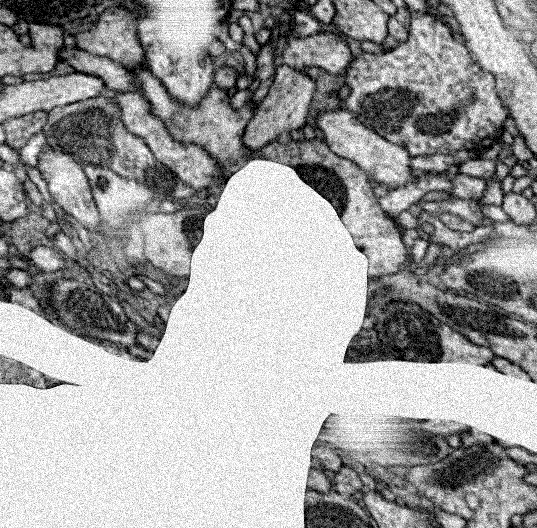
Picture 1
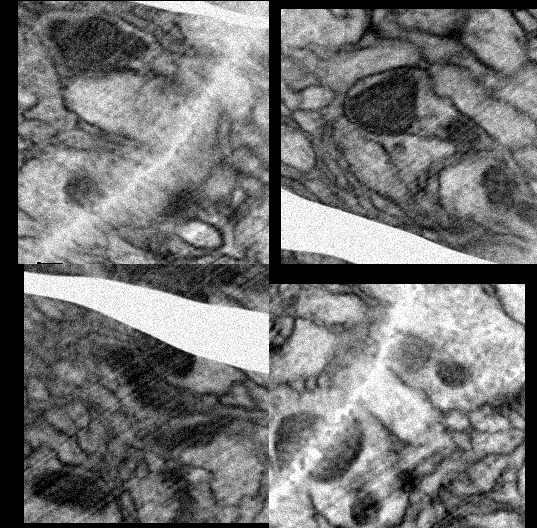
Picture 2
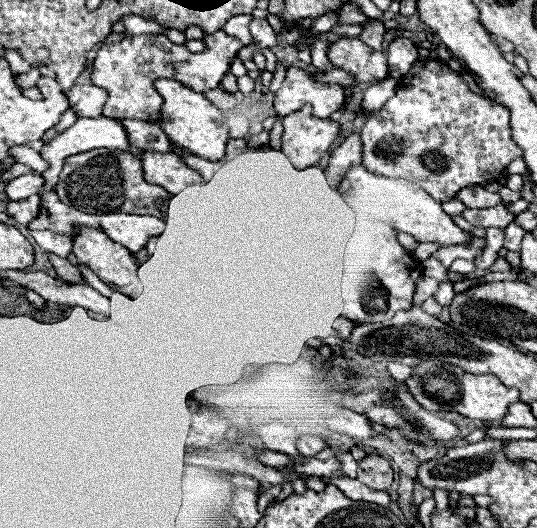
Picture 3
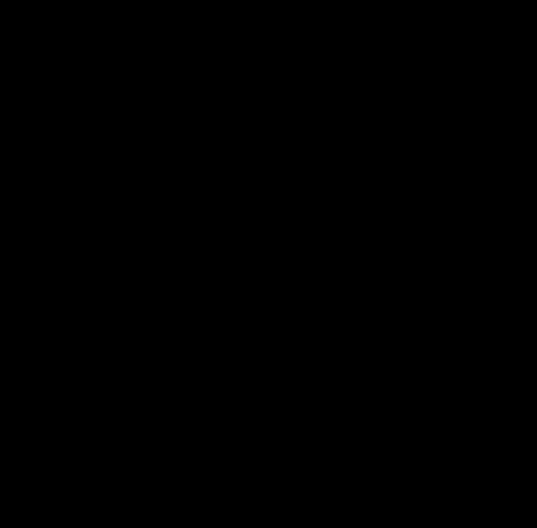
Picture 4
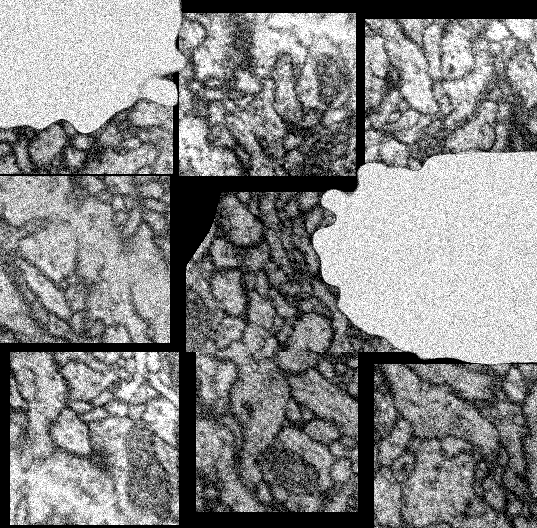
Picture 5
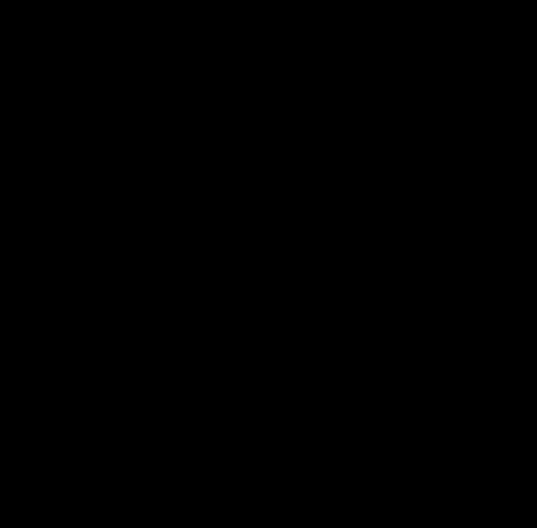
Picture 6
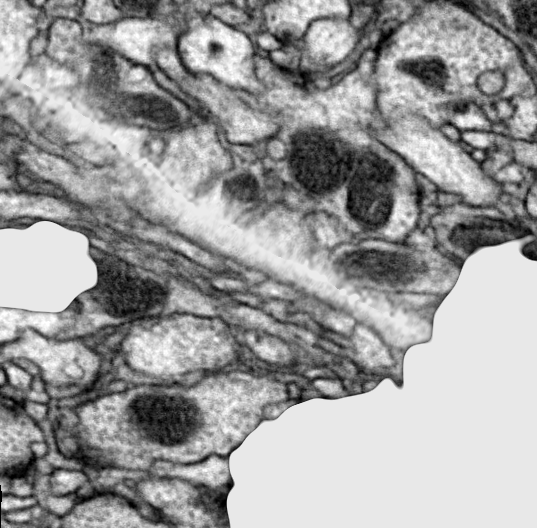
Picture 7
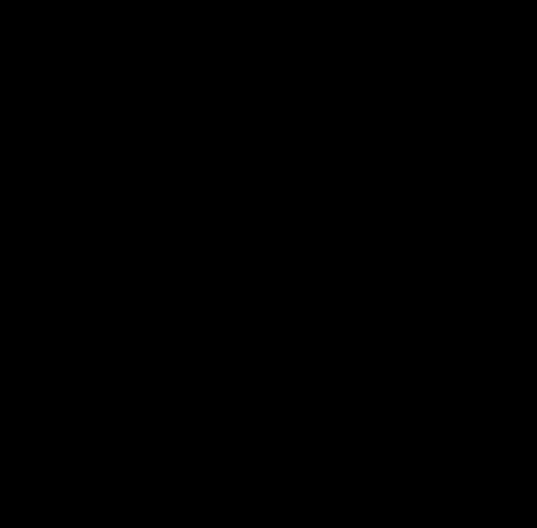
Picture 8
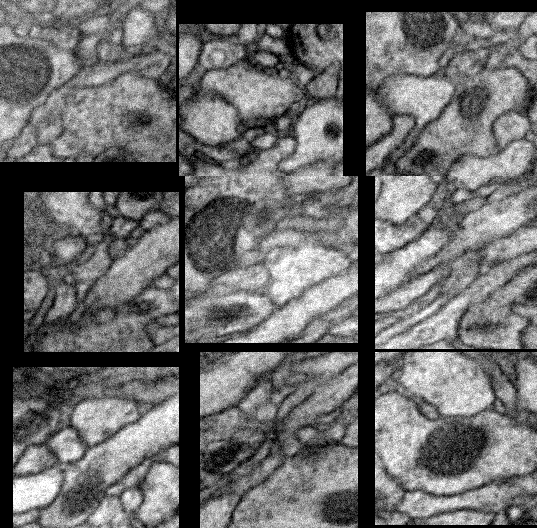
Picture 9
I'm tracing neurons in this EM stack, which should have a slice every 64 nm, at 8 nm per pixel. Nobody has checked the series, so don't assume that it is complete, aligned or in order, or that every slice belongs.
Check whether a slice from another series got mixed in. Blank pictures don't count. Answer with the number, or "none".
5

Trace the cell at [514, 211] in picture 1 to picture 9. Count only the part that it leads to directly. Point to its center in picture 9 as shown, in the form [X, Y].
[62, 307]

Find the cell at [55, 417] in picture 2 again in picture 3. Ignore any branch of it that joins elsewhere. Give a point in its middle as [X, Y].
[348, 464]

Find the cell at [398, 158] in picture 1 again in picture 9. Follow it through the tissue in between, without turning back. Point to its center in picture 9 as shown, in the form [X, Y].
[130, 276]

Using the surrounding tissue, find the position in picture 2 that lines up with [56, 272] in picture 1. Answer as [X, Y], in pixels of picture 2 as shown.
[63, 9]

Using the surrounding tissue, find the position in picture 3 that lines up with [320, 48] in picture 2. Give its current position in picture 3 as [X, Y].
[23, 136]

